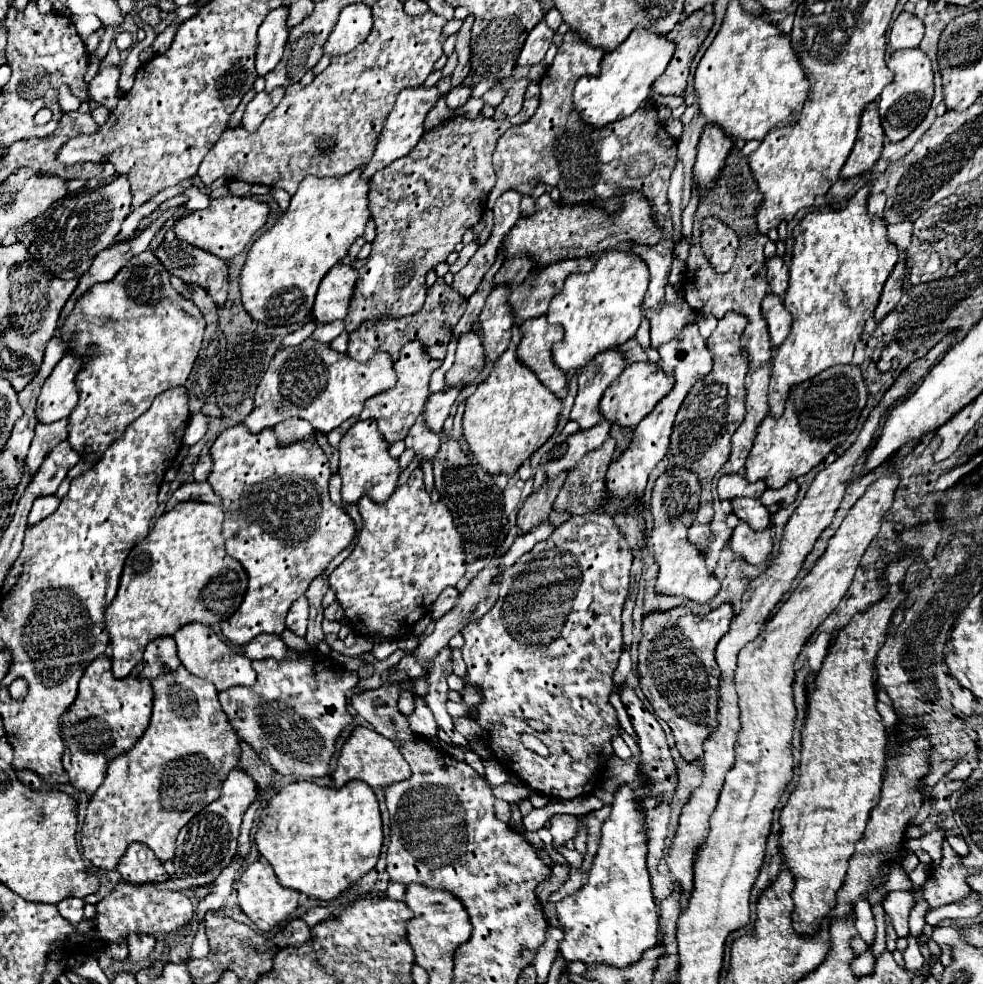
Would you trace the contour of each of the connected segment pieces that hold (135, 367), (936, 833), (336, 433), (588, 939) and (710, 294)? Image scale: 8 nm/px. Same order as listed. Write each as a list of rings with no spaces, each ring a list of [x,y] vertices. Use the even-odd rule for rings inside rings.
[[[148,249],[134,255],[112,281],[92,285],[66,315],[58,341],[68,353],[82,359],[84,367],[76,375],[76,387],[80,391],[80,401],[68,417],[68,443],[78,453],[104,451],[112,441],[116,441],[124,429],[136,421],[154,401],[154,397],[170,387],[184,385],[192,365],[196,361],[202,335],[204,317],[192,299],[182,297],[170,285],[170,273]]]
[[[938,827],[932,833],[926,833],[922,839],[908,839],[905,842],[906,849],[920,848],[926,853],[930,853],[932,857],[932,867],[938,865],[940,861],[940,849],[942,849],[942,839],[944,839],[944,831]]]
[[[350,419],[350,421],[346,421],[346,423],[342,423],[342,427],[338,427],[338,429],[334,429],[334,431],[330,431],[326,437],[328,437],[328,443],[332,445],[332,447],[338,447],[338,441],[340,441],[340,437],[350,429],[350,425],[354,423],[356,419]]]
[[[620,785],[614,793],[612,813],[602,823],[600,843],[594,855],[594,863],[588,871],[586,883],[572,893],[570,897],[556,903],[558,919],[564,925],[564,941],[560,943],[560,953],[566,961],[584,961],[586,965],[594,963],[612,963],[614,967],[626,967],[640,959],[642,951],[658,945],[658,907],[652,895],[650,873],[646,865],[646,823],[644,809],[640,799],[630,785]]]
[[[730,151],[730,163],[726,163],[726,171],[722,173],[724,179],[720,179],[718,187],[706,195],[696,211],[694,219],[694,231],[692,231],[692,247],[686,261],[686,273],[682,279],[684,299],[686,303],[696,311],[704,315],[714,313],[740,313],[748,317],[748,325],[742,335],[742,349],[748,357],[750,369],[756,369],[758,365],[766,365],[772,359],[772,347],[770,337],[766,335],[766,323],[762,323],[760,303],[764,295],[768,293],[768,279],[766,279],[766,257],[764,257],[764,245],[768,241],[766,235],[760,235],[756,223],[754,223],[754,207],[758,207],[762,195],[754,183],[754,175],[746,163],[746,157],[742,157],[738,151]],[[706,217],[716,217],[722,223],[726,223],[740,239],[738,255],[734,259],[734,265],[728,273],[718,273],[712,263],[704,257],[700,247],[700,225]]]

